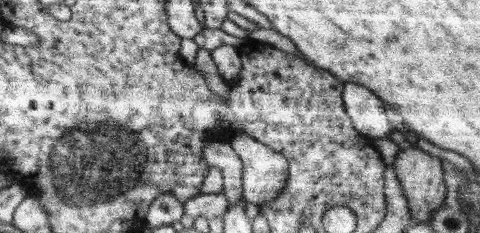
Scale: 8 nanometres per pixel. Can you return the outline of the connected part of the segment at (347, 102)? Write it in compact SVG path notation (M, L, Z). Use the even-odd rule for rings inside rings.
M344 83L344 107L359 135L371 140L390 138L391 124L383 101L368 88L357 83Z

